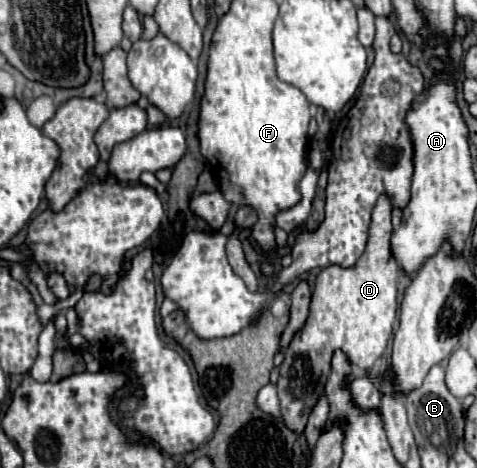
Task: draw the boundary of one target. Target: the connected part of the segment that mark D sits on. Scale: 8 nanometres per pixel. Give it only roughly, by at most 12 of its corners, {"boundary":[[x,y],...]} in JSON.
{"boundary":[[393,203],[373,209],[363,257],[317,275],[285,349],[279,399],[303,433],[331,353],[371,369],[397,319]]}

